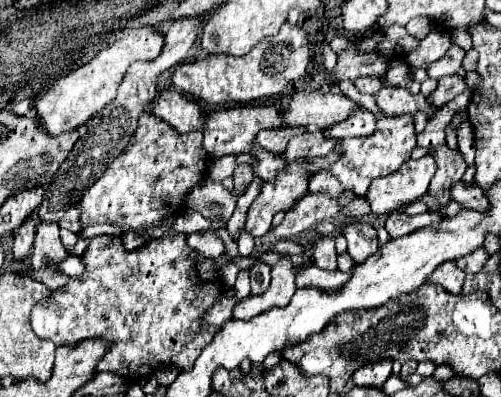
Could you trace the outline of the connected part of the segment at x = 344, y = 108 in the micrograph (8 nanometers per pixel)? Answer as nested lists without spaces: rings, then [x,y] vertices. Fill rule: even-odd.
[[[298,91],[284,105],[284,123],[286,125],[316,125],[328,129],[344,121],[352,111],[358,109],[358,103],[342,95],[340,91]]]

